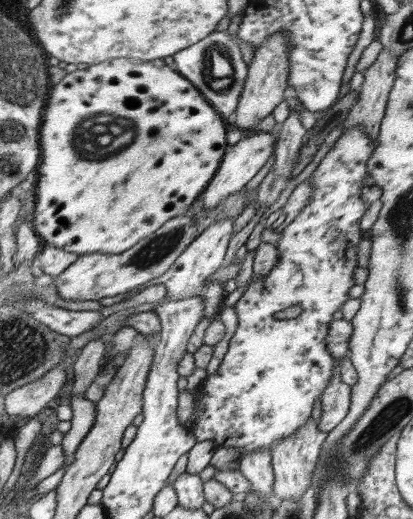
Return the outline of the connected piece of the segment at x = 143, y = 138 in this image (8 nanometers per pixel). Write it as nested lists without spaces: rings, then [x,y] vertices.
[[[117,58],[101,63],[91,64],[85,69],[77,69],[68,73],[63,79],[51,86],[48,92],[46,106],[43,110],[42,125],[39,128],[39,141],[42,155],[34,173],[35,189],[34,231],[43,237],[49,245],[84,256],[87,254],[117,255],[131,249],[138,241],[157,231],[164,223],[178,215],[187,213],[191,203],[202,195],[209,185],[227,148],[227,131],[225,120],[215,111],[202,92],[188,79],[181,76],[176,69],[165,64],[164,59],[154,59],[149,62]]]

